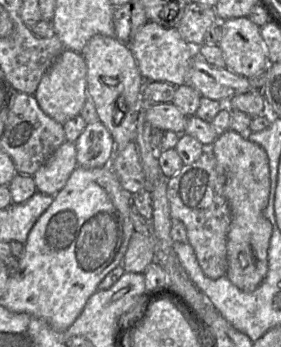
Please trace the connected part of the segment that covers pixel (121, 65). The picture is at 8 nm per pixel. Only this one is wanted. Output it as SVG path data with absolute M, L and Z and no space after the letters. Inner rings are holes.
M94 35L81 53L87 64L87 93L99 120L111 133L115 148L123 148L136 138L136 121L143 107L142 77L129 46L115 37Z

